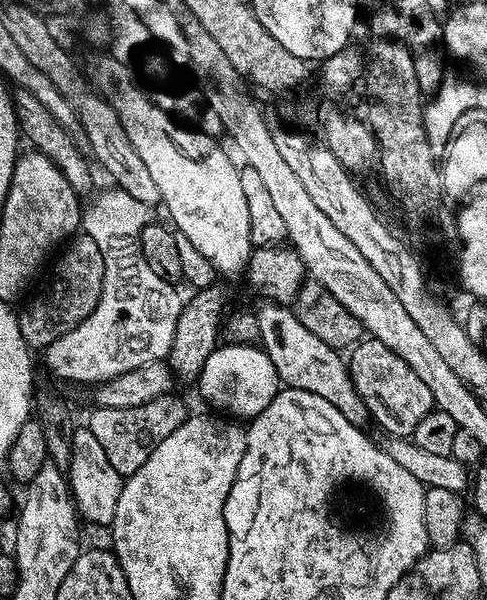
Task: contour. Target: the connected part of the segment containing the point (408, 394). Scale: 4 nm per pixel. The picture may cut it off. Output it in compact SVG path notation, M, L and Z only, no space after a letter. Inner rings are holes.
M366 337L352 347L351 353L353 355L348 355L347 365L353 376L353 385L362 395L368 396L374 403L377 401L385 409L386 416L398 426L396 429L402 435L412 435L419 420L423 420L423 416L434 409L431 388L427 388L427 384L415 376L411 366L378 338Z

